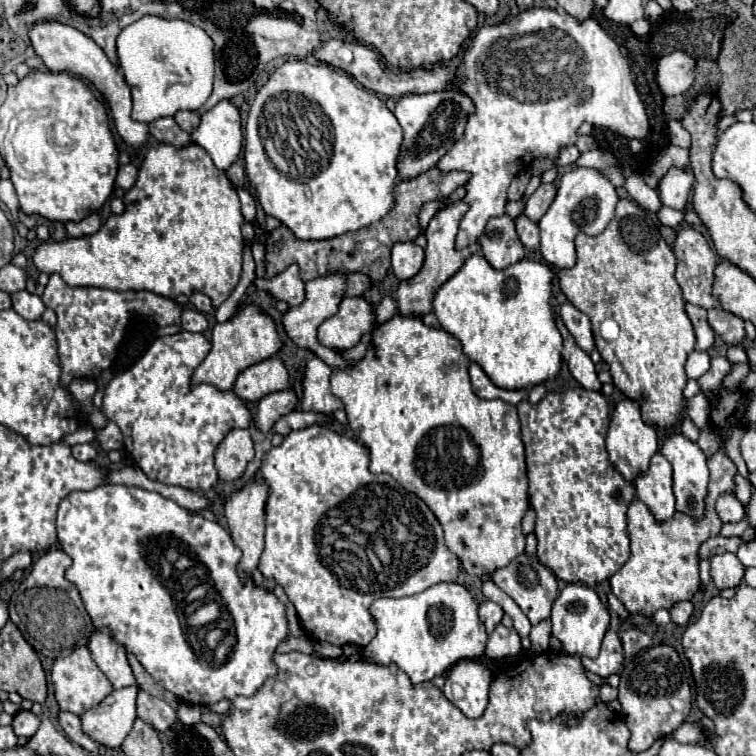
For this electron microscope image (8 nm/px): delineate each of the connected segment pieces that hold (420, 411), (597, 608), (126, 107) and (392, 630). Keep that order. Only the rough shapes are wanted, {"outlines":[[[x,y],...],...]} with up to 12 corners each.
{"outlines":[[[395,315],[331,393],[471,575],[525,553],[515,405]],[[581,583],[551,609],[567,653],[597,657],[609,609]],[[59,21],[29,27],[51,71],[89,79],[109,101],[125,143],[147,141],[131,119],[121,69],[79,29]],[[437,583],[371,605],[363,655],[413,685],[483,657],[475,595]]]}

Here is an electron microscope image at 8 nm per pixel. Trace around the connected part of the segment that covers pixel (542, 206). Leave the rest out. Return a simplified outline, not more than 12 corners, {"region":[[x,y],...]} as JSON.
{"region":[[541,183],[527,199],[525,215],[539,221],[553,203],[557,187]]}

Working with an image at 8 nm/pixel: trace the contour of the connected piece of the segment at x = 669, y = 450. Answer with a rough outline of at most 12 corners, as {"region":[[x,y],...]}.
{"region":[[669,429],[661,453],[673,467],[677,511],[699,517],[709,481],[695,441]]}

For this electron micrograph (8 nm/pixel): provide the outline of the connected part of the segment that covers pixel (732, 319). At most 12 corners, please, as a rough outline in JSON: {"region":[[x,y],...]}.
{"region":[[709,309],[713,331],[727,343],[745,339],[743,319],[721,309]]}

